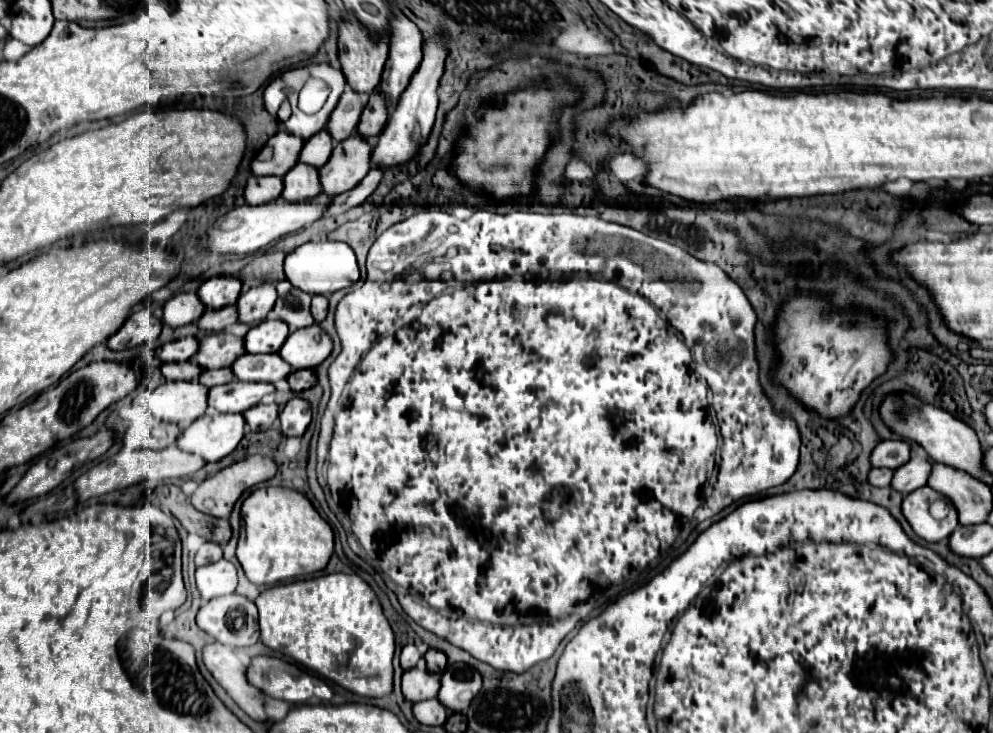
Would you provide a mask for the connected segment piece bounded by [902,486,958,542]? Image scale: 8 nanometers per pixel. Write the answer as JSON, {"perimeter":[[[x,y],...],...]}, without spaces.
{"perimeter":[[[922,486],[914,492],[910,492],[908,496],[904,496],[904,502],[902,502],[904,518],[912,526],[914,534],[926,542],[940,542],[940,540],[948,538],[954,532],[954,528],[958,526],[958,516],[956,516],[954,508],[950,508],[950,512],[944,520],[936,520],[930,514],[930,504],[936,500],[938,500],[938,492],[934,492],[928,486]]]}

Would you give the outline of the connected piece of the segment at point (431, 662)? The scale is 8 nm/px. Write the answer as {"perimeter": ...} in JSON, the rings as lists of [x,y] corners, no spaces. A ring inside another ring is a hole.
{"perimeter":[[[430,648],[430,650],[424,654],[424,658],[426,658],[426,666],[428,666],[428,670],[430,670],[432,674],[442,674],[442,672],[446,670],[448,658],[446,658],[444,652]]]}

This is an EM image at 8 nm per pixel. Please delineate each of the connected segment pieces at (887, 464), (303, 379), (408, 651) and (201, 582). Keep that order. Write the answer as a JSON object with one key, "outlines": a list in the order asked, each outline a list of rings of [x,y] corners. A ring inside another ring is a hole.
{"outlines":[[[[882,440],[872,456],[870,456],[870,464],[874,468],[898,468],[900,464],[906,464],[906,460],[910,458],[910,446],[904,440]]],[[[296,370],[296,372],[290,372],[288,376],[288,386],[292,392],[302,392],[302,390],[308,390],[316,384],[316,374],[314,370]]],[[[406,644],[404,648],[402,648],[402,656],[400,656],[400,666],[404,668],[404,670],[408,670],[408,668],[414,668],[416,664],[418,664],[418,660],[420,660],[422,656],[420,656],[420,652],[418,652],[418,648],[414,646],[414,644]]],[[[222,558],[214,564],[196,568],[196,588],[202,596],[202,602],[232,594],[236,590],[236,568],[234,568],[234,564]]]]}

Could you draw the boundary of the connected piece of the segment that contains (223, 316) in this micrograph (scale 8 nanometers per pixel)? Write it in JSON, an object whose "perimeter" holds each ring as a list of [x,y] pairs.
{"perimeter":[[[226,306],[220,310],[206,310],[204,316],[200,316],[198,322],[194,322],[194,324],[204,332],[220,332],[228,324],[236,322],[236,318],[238,318],[236,306]]]}

